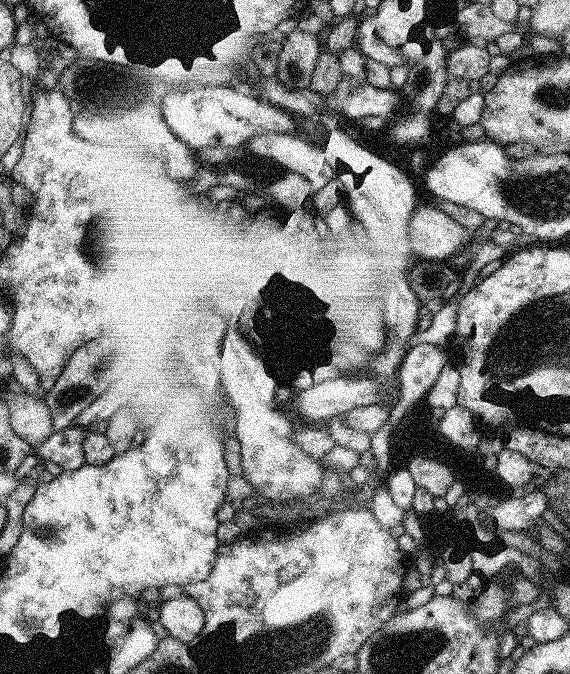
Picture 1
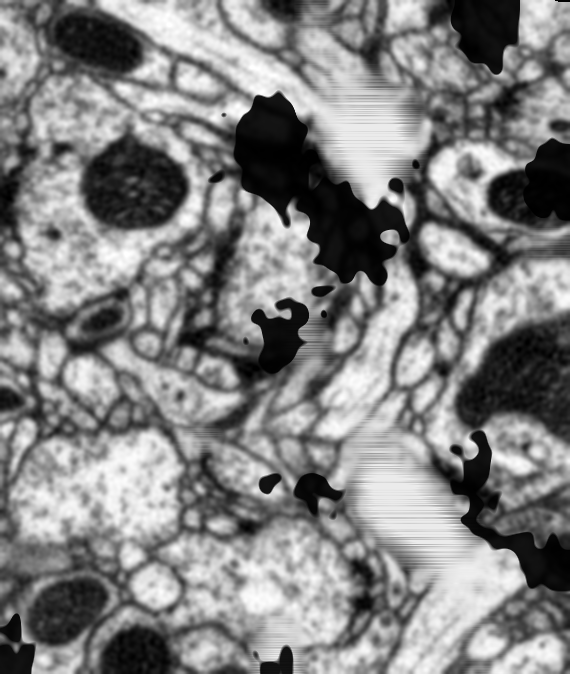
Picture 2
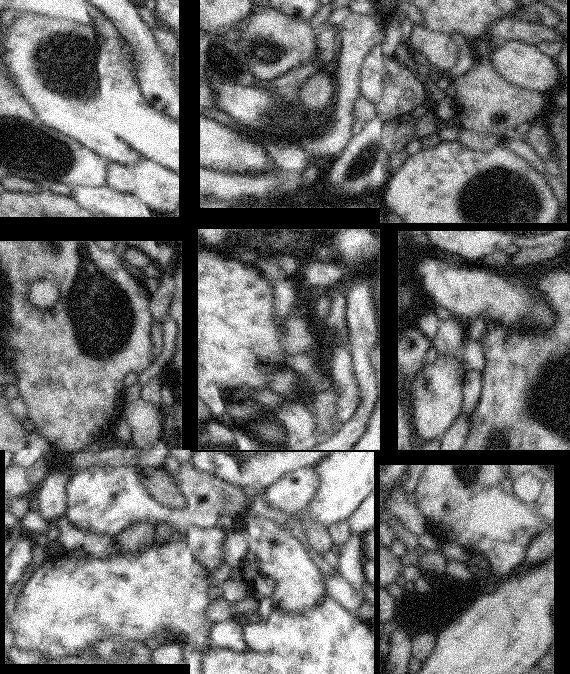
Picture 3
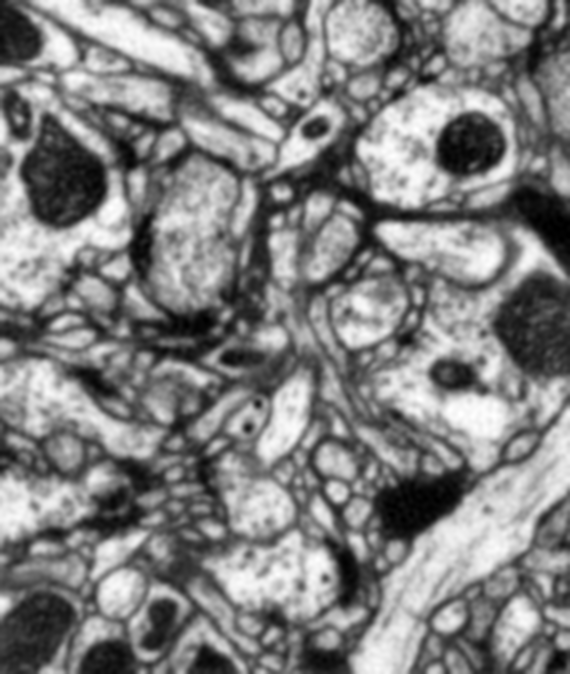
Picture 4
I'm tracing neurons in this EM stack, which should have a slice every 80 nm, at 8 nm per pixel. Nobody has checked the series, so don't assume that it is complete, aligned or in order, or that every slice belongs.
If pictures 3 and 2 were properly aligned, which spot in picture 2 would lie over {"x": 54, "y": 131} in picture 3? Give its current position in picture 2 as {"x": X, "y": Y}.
{"x": 118, "y": 22}

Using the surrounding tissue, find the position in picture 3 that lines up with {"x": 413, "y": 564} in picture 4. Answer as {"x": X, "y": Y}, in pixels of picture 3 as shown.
{"x": 443, "y": 661}

